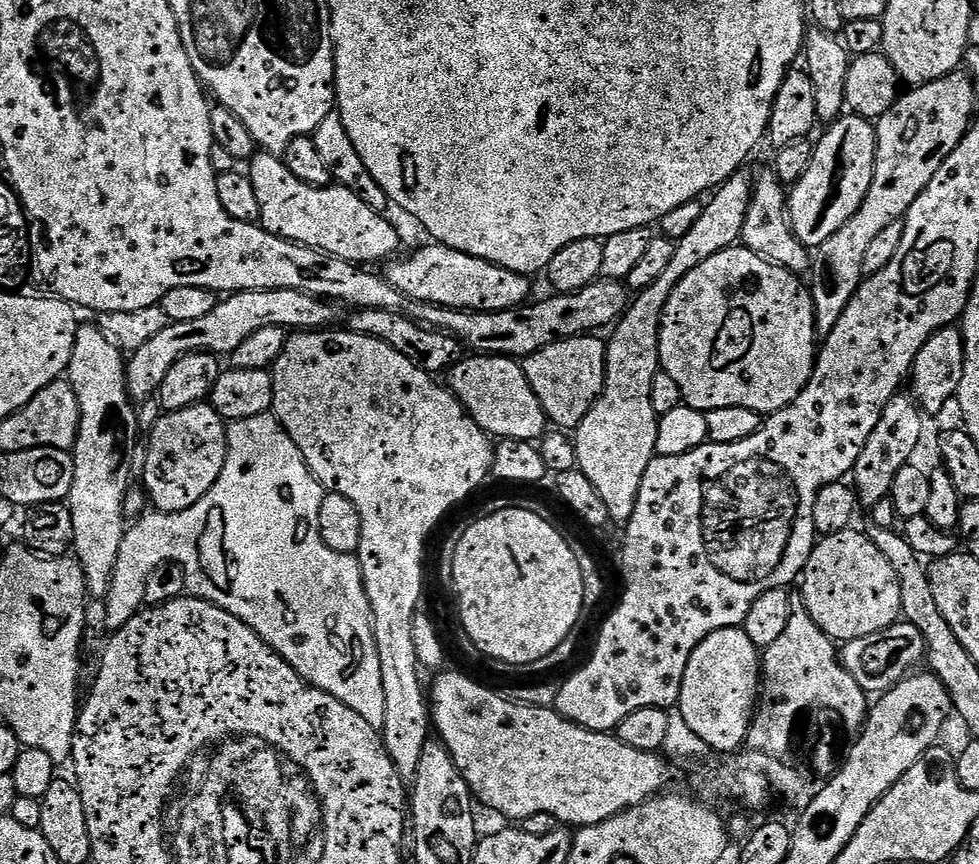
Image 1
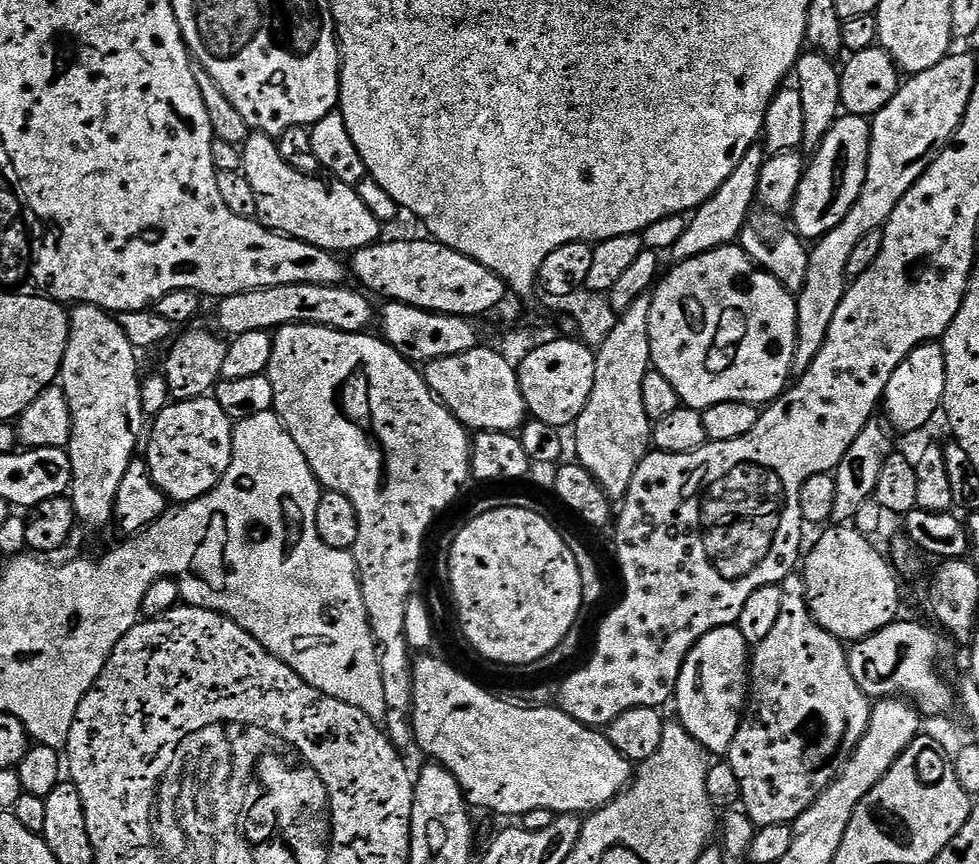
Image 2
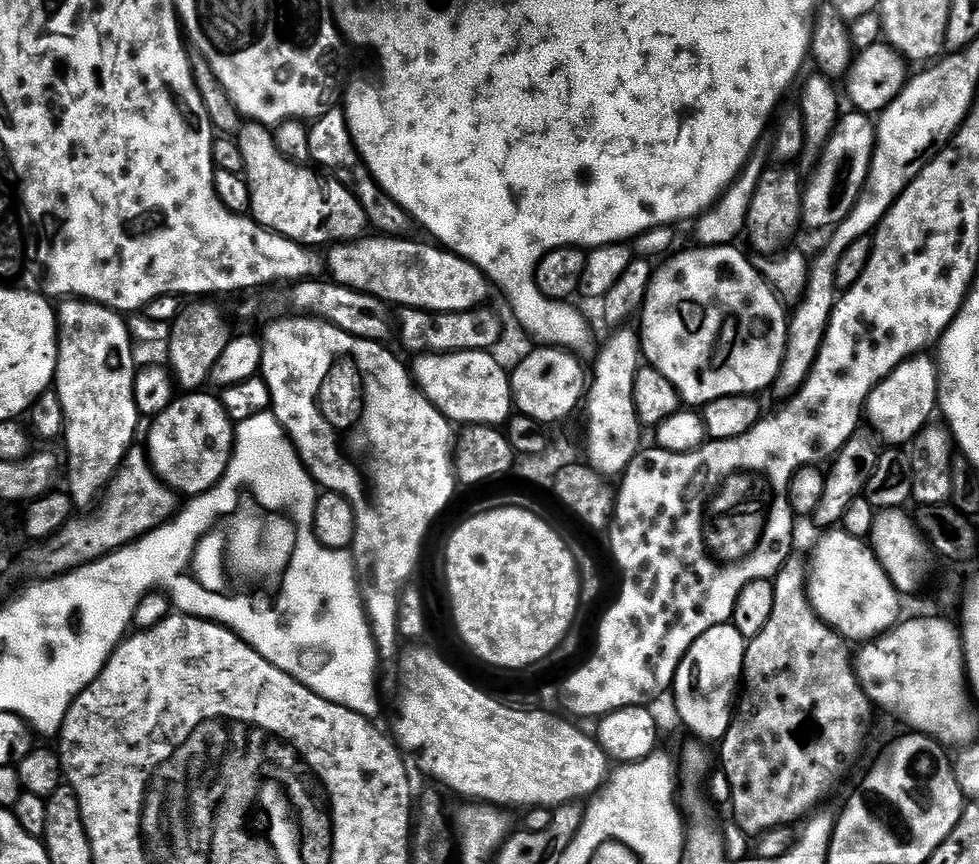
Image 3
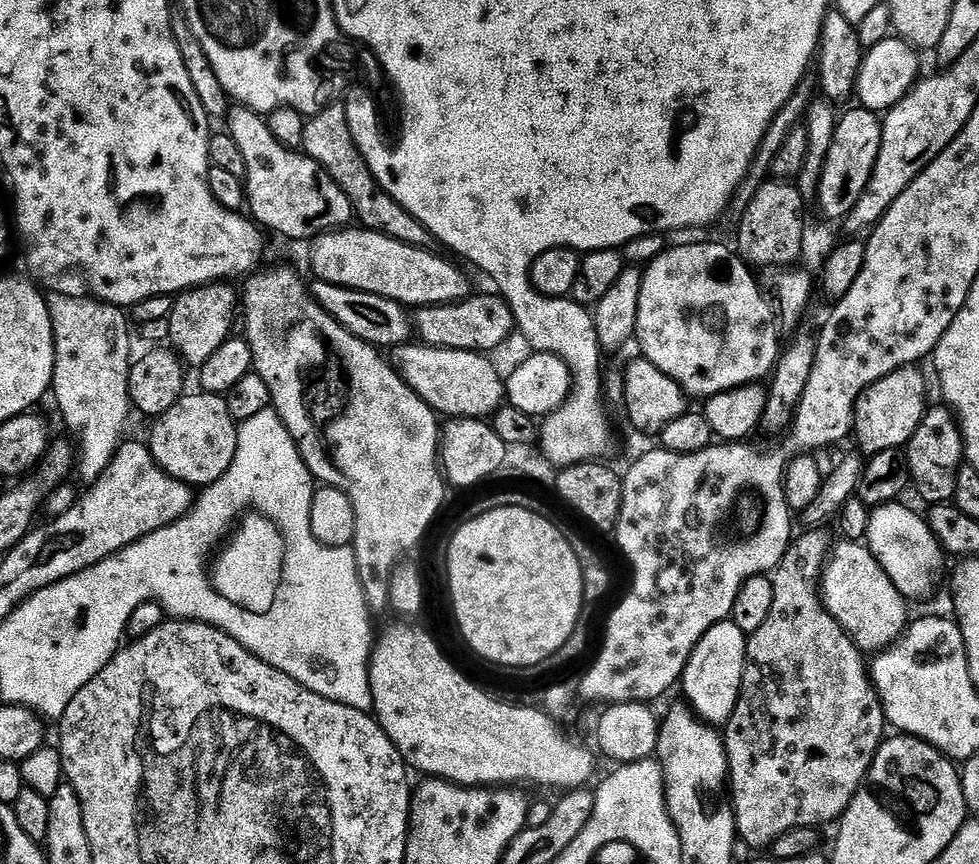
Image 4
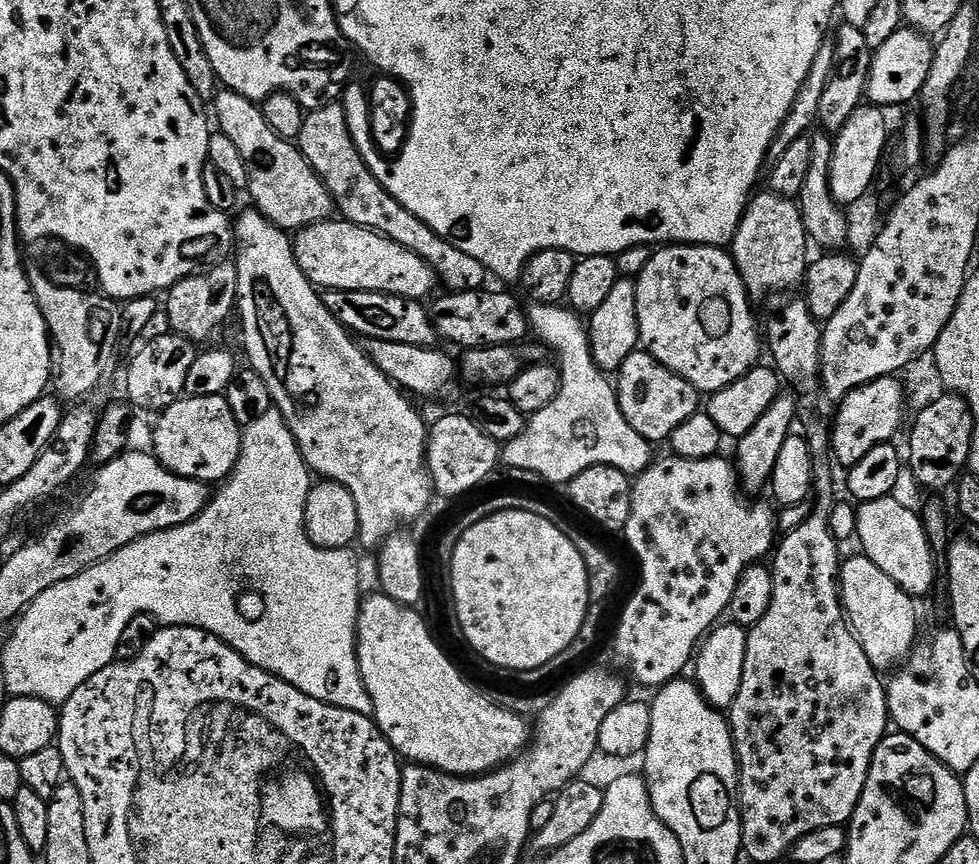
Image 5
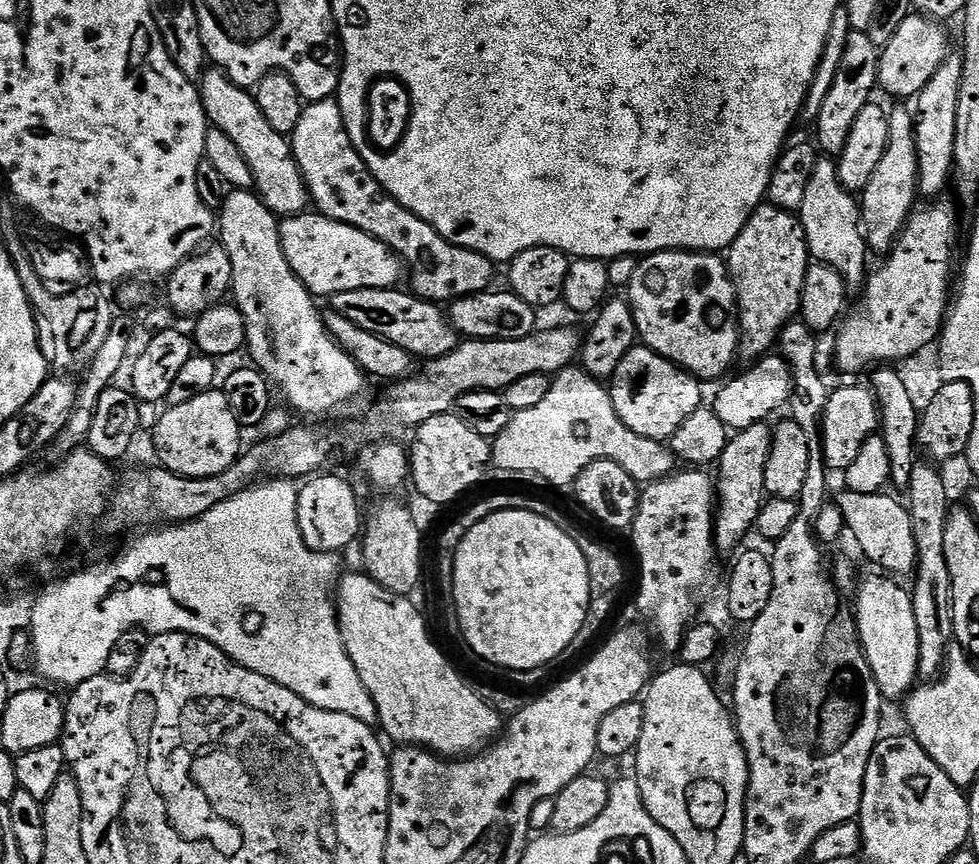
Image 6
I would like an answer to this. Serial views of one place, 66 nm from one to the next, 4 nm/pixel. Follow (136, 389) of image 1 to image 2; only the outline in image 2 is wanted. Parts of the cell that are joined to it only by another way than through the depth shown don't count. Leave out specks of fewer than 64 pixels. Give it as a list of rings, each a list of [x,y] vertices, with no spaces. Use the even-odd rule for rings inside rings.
[[[287,284],[273,288],[259,288],[253,292],[239,292],[233,296],[225,296],[219,301],[220,309],[216,312],[216,320],[220,323],[219,331],[225,337],[235,338],[251,332],[267,332],[281,328],[284,324],[321,324],[327,328],[337,328],[339,332],[360,334],[368,323],[374,320],[374,304],[363,291],[351,292],[348,286],[329,286],[327,284]]]

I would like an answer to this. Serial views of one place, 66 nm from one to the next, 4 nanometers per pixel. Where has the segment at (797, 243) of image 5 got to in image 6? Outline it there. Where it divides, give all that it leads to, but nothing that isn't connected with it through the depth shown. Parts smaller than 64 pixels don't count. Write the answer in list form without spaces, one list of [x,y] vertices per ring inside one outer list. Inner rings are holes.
[[[763,203],[727,249],[726,263],[736,291],[740,326],[739,359],[755,362],[771,353],[780,332],[799,313],[802,282],[810,263],[808,243],[797,213]]]

